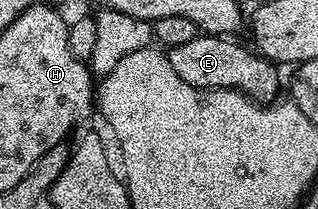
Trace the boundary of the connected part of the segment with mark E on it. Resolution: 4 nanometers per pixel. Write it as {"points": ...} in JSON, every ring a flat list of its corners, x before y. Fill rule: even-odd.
{"points":[[197,34,186,46,167,49,166,55,170,66,174,66,174,74,182,78,182,82,190,82,195,88,235,88,245,96,257,102,272,102,277,99,276,91,280,88,280,76,277,65,265,60,251,47,243,48,232,38,222,36,206,36]]}

